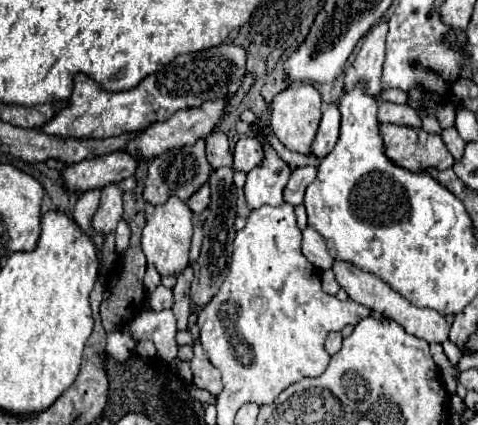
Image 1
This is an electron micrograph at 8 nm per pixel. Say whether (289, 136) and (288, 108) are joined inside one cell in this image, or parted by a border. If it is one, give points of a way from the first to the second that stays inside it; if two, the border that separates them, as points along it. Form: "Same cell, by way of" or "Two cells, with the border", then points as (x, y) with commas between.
Same cell, by way of (290, 122)

